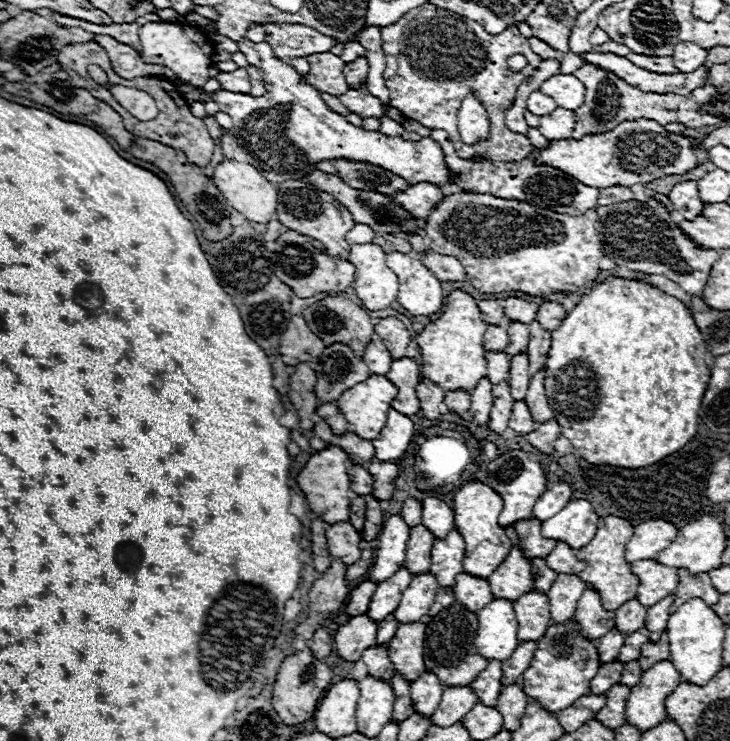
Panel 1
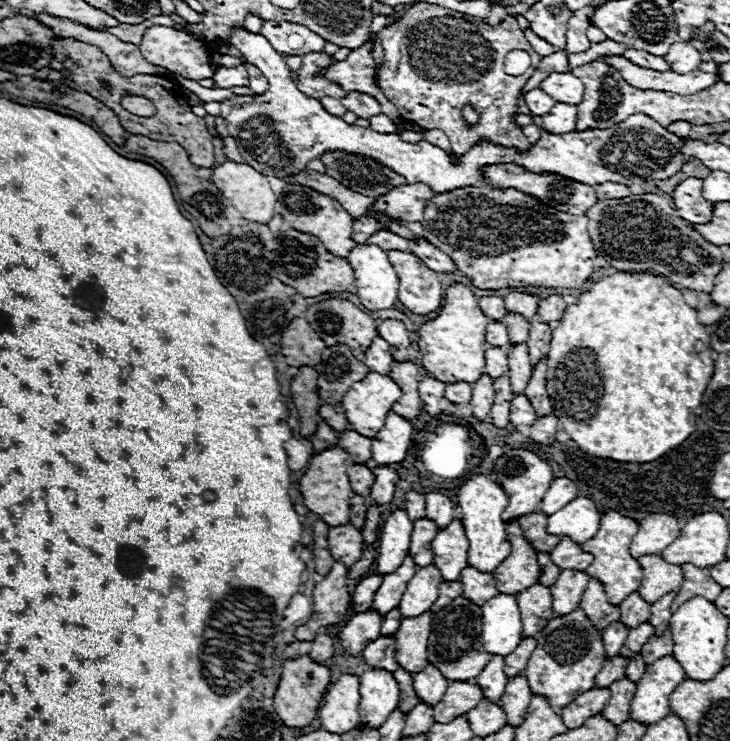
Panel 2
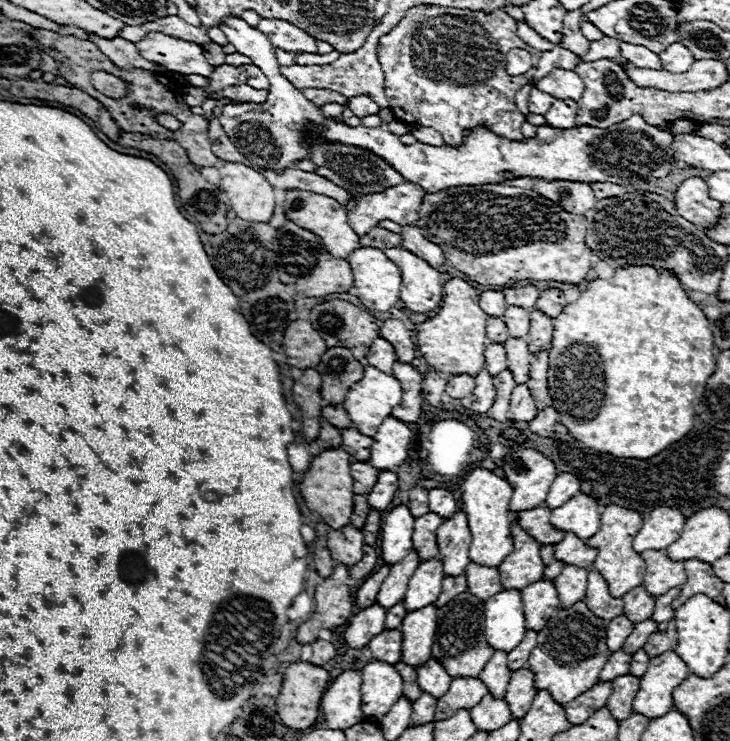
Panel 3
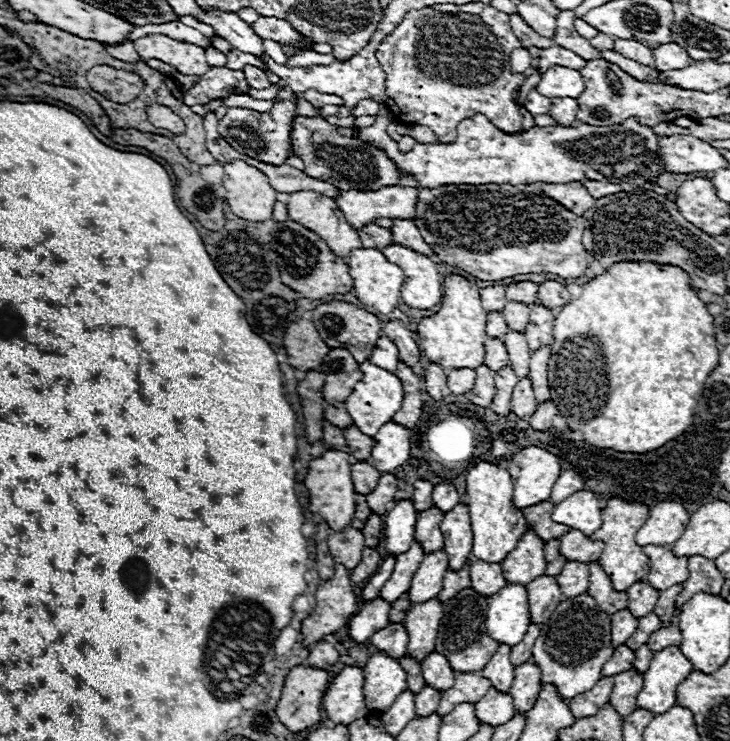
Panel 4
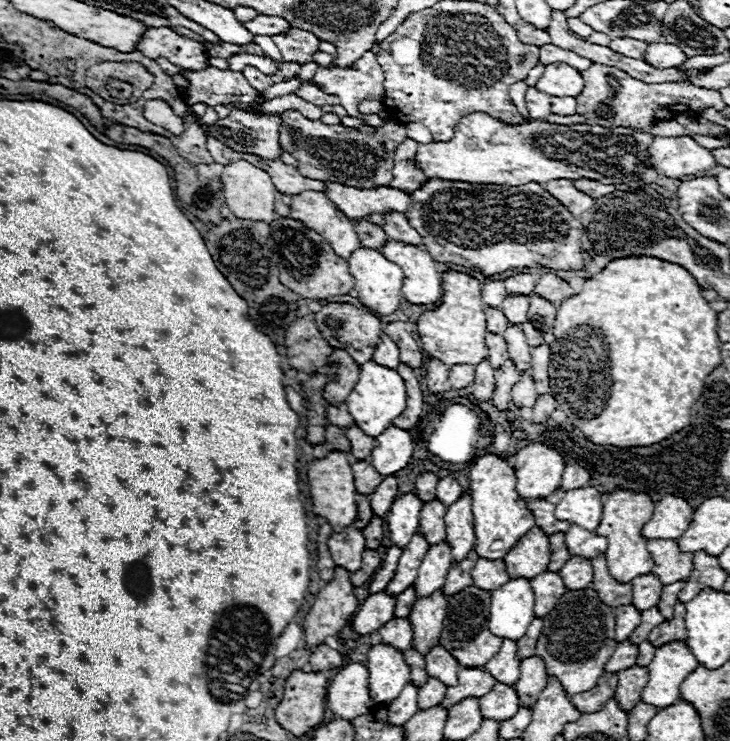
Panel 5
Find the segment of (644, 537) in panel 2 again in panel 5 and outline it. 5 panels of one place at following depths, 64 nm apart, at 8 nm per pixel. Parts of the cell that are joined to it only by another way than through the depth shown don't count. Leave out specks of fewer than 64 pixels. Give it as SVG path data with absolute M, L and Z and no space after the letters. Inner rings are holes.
M666 494L656 502L652 520L642 528L642 534L648 540L650 538L678 540L690 526L692 516L694 516L694 508L690 508L686 498L676 494Z

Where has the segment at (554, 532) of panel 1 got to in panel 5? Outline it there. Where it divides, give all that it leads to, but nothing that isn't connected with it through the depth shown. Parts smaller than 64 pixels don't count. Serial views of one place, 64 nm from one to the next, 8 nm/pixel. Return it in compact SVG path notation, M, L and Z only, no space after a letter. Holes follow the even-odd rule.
M574 488L570 492L564 492L562 500L556 506L556 518L558 520L570 520L572 524L578 524L588 530L596 530L602 518L602 494L592 488Z

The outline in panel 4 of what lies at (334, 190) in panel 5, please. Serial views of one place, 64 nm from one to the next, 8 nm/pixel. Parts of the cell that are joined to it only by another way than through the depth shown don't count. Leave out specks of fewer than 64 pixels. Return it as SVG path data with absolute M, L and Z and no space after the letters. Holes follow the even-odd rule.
M386 186L380 190L340 190L340 196L334 198L338 208L346 212L346 220L358 230L364 224L370 224L374 218L402 218L412 220L416 210L416 194L420 188L402 188L402 186Z

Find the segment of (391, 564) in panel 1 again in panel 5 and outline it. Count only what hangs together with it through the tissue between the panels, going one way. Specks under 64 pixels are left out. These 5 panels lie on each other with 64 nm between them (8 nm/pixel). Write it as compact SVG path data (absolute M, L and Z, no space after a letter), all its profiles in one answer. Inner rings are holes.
M408 492L394 500L390 512L386 514L386 524L390 530L392 544L398 544L404 548L414 532L418 532L420 526L420 512L422 512L422 500L414 492Z

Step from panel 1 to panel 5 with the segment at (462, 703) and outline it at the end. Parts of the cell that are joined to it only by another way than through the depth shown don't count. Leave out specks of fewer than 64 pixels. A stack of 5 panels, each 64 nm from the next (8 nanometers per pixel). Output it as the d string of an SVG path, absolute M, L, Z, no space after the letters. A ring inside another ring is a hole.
M460 668L458 670L458 686L450 686L442 706L444 708L452 708L454 704L458 704L460 700L468 698L468 696L484 696L486 692L490 692L490 688L496 684L494 676L490 676L484 668Z

